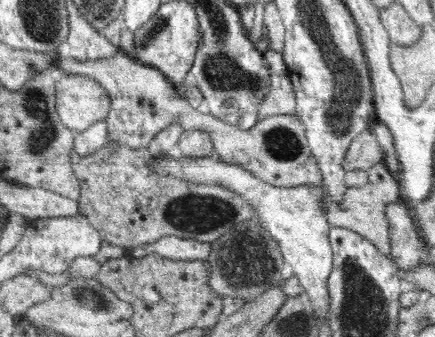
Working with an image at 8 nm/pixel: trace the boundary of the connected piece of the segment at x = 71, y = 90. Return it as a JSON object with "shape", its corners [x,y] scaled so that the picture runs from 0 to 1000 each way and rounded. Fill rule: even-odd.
{"shape":[[[170,217],[149,220],[126,243],[126,297],[140,362],[170,398],[244,356],[255,320],[239,255]]]}

